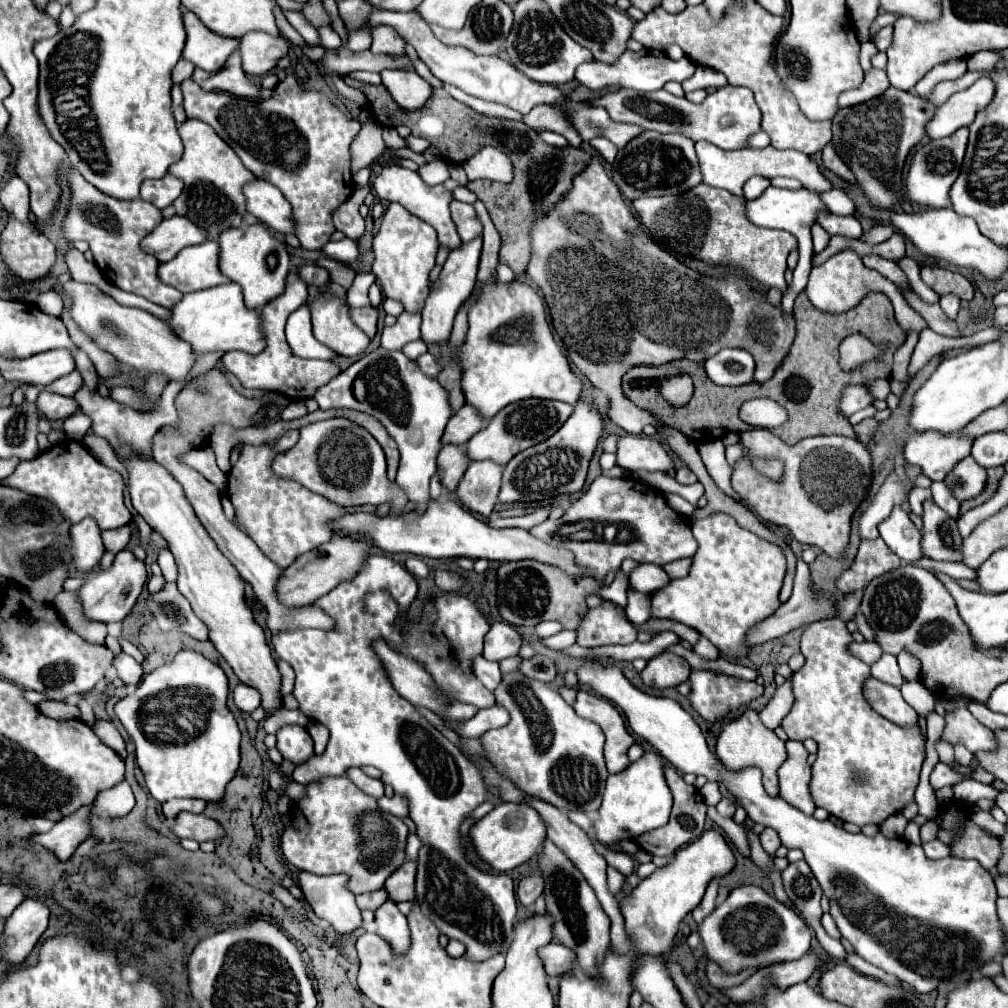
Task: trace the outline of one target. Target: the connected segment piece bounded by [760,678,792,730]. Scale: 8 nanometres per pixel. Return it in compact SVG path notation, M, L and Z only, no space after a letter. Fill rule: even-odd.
M786 678L786 682L776 688L772 700L760 712L760 720L764 722L764 726L774 730L790 712L790 706L792 706L792 678Z

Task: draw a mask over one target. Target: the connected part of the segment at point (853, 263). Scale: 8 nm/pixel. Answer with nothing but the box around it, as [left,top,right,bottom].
[806,250,926,330]

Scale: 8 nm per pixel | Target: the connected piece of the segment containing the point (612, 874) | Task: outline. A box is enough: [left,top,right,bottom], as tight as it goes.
[608,868,624,894]

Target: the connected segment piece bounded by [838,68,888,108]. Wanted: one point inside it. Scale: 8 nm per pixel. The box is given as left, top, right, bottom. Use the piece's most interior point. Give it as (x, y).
(875, 82)

